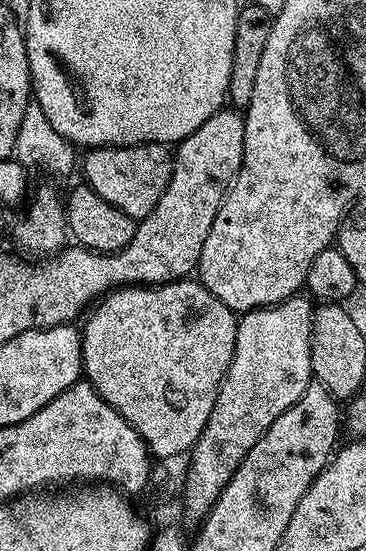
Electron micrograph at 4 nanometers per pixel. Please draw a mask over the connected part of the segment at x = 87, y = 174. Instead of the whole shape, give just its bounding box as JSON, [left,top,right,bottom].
[83,143,173,219]

